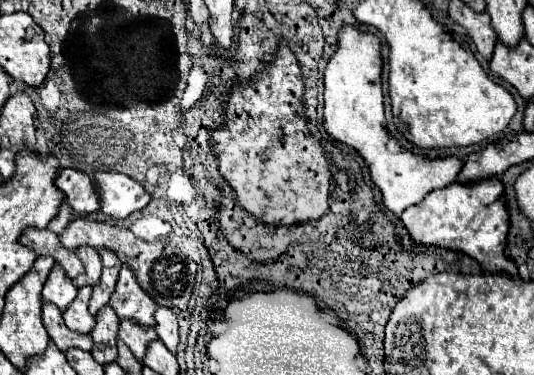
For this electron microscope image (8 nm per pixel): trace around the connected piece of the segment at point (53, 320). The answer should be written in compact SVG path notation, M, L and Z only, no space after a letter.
M43 302L43 324L45 324L45 330L49 332L51 340L63 352L69 348L81 348L81 350L93 348L89 334L79 334L65 326L65 322L61 318L61 310L53 302Z

